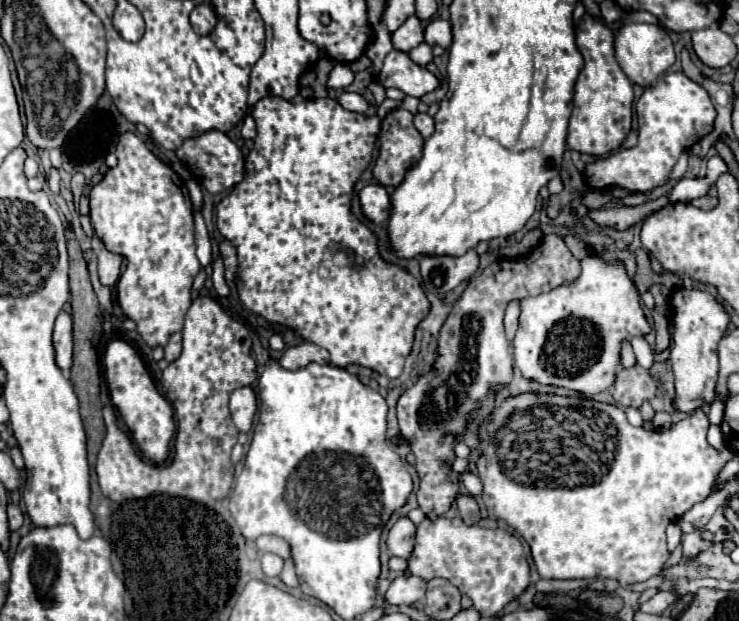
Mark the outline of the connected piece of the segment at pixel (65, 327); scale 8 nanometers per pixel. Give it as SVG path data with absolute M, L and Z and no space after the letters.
M61 312L55 320L53 328L53 348L55 348L55 362L57 366L67 372L71 368L73 358L73 334L71 334L71 316Z

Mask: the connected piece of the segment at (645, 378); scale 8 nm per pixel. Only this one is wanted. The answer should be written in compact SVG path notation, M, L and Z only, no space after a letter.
M639 364L627 370L617 372L617 380L613 386L613 398L621 406L639 408L645 400L655 396L655 388L661 384L649 374L649 370L641 368Z

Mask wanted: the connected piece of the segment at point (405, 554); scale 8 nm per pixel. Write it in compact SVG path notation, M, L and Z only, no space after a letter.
M403 516L399 518L393 528L389 530L387 536L387 548L391 552L391 556L401 556L401 558L409 558L413 552L413 544L415 544L415 524Z

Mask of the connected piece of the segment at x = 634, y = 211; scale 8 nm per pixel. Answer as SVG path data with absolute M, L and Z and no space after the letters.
M661 196L657 200L645 202L641 206L615 206L615 208L599 208L599 210L589 210L589 218L599 224L599 226L609 226L615 230L627 230L635 226L637 222L645 220L649 214L661 210L665 204L669 204L667 196Z

